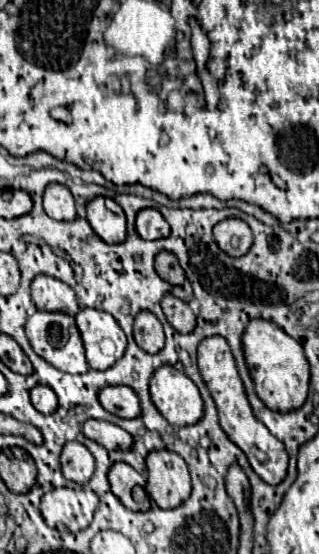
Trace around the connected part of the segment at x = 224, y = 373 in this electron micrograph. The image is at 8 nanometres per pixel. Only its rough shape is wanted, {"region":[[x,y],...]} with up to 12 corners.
{"region":[[224,337],[198,345],[220,427],[268,485],[286,477],[284,445],[254,417]]}

